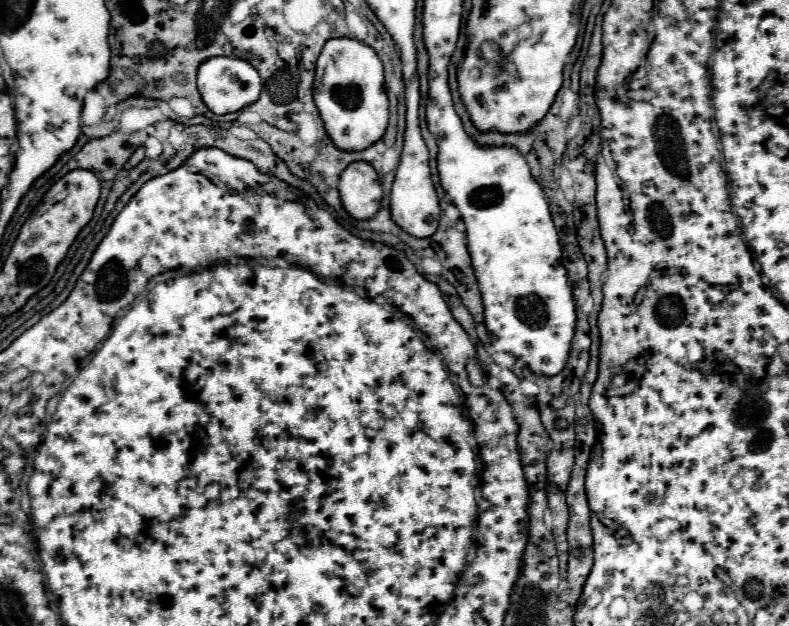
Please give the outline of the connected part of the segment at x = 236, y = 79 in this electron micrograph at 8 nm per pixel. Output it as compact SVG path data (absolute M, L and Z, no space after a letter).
M213 56L199 66L197 88L209 110L213 110L215 114L227 114L227 112L237 112L259 98L261 78L259 78L259 72L247 60L229 58L229 56Z

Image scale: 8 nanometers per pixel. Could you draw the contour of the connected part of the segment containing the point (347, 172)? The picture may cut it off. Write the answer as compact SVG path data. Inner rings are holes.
M351 162L341 174L339 194L345 210L353 218L369 220L379 210L383 196L379 174L369 162Z

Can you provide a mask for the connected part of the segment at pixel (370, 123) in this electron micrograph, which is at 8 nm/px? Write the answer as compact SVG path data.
M343 36L329 38L317 60L313 92L315 92L315 104L325 122L325 130L331 136L331 140L339 144L339 148L363 150L375 144L375 140L383 136L387 128L387 120L389 120L389 100L385 94L385 86L383 86L383 64L381 64L379 54L365 42L355 40L355 38L343 38Z

